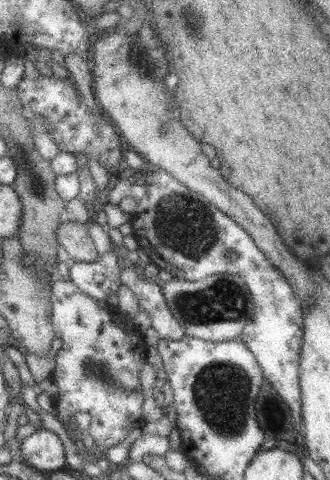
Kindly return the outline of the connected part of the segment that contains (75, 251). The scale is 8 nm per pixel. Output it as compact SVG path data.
M62 220L56 234L59 245L75 261L92 263L100 257L86 224Z

